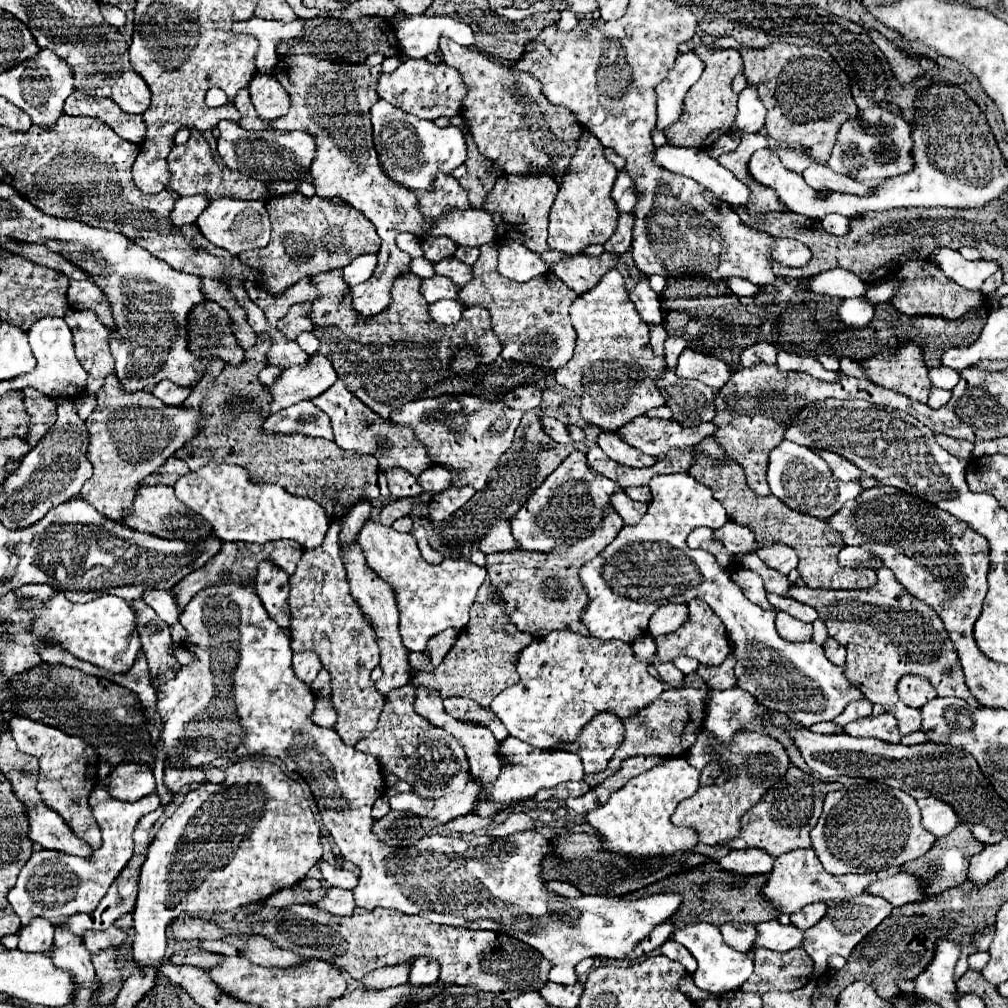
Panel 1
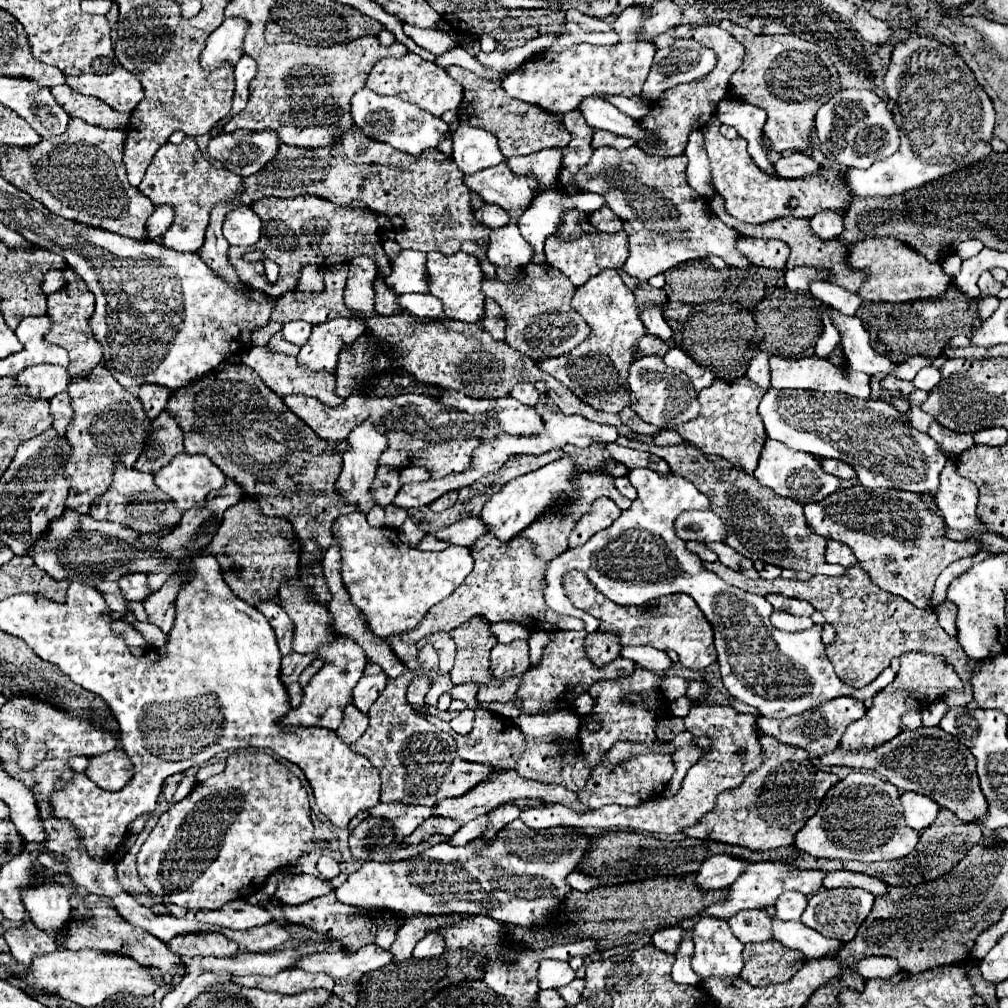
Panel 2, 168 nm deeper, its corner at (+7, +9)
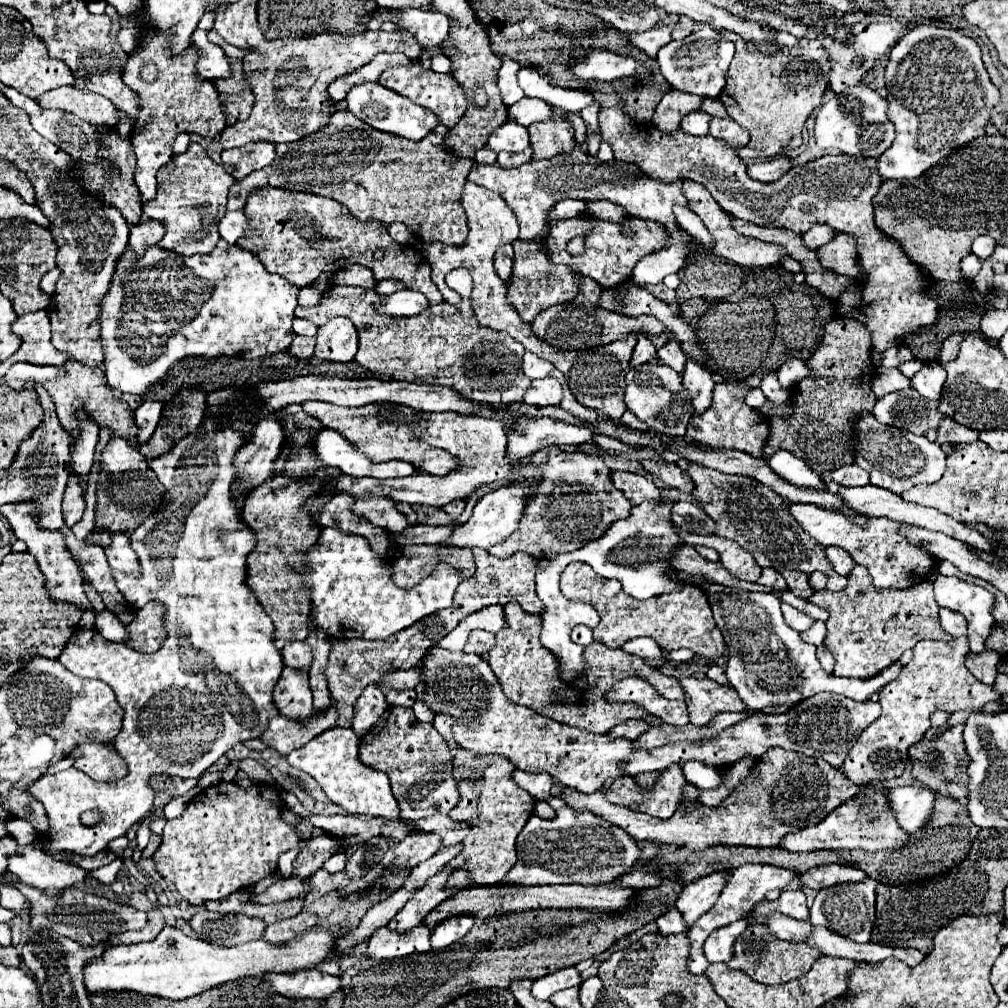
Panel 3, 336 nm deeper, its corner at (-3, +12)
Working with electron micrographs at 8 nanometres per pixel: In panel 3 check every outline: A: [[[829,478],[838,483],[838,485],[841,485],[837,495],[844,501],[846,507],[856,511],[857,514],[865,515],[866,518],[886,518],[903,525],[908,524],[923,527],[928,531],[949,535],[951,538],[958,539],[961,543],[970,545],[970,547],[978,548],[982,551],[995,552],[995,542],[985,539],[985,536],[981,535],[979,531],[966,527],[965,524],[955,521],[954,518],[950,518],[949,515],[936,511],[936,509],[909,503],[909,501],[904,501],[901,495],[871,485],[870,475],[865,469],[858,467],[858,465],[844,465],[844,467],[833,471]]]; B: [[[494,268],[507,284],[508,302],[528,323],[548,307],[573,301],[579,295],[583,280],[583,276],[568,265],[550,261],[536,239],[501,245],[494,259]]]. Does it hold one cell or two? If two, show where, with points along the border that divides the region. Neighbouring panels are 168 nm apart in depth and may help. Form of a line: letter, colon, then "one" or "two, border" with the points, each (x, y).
A: two, border (870, 485), (855, 486), (841, 486)
B: two, border (511, 244), (514, 254), (513, 265), (510, 272), (510, 280), (506, 283)

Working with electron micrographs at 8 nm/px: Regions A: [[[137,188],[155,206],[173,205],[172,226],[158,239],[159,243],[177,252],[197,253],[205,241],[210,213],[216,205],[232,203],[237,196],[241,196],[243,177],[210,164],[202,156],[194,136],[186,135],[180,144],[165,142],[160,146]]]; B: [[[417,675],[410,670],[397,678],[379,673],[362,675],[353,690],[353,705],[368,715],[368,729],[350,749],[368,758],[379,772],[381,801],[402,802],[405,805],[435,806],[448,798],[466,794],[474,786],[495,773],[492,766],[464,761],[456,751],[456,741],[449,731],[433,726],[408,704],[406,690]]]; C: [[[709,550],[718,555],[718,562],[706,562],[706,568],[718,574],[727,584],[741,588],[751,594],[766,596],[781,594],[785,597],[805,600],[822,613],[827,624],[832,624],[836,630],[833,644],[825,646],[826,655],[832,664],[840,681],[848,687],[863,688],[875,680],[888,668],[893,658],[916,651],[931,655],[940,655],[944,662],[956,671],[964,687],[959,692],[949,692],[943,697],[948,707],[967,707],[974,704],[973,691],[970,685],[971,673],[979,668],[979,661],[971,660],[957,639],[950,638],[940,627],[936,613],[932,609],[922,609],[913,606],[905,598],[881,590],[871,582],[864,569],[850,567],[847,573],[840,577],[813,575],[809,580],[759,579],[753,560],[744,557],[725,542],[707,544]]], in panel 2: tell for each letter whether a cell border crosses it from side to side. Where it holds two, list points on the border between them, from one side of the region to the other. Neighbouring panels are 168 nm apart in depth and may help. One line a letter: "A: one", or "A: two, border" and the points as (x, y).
A: one
B: two, border (389, 678), (381, 693), (367, 710), (367, 714)
C: two, border (719, 561), (752, 579), (758, 579)

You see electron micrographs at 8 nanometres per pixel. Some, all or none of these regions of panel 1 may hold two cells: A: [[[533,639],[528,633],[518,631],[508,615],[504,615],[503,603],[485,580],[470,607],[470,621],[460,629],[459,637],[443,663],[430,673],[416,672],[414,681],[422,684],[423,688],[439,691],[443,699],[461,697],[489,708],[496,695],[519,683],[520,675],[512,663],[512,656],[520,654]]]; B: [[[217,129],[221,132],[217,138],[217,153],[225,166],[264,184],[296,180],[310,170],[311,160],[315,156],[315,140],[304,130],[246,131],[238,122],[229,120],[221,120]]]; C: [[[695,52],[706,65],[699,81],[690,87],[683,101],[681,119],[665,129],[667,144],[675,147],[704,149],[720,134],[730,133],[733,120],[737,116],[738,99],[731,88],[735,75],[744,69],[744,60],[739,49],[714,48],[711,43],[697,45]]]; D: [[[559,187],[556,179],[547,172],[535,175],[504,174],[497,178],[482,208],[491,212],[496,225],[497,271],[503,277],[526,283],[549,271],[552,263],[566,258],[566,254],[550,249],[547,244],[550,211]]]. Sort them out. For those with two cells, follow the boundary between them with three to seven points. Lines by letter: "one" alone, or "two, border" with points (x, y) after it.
A: one
B: one
C: one
D: two, border (497, 240), (518, 240), (524, 246), (537, 253), (549, 266)

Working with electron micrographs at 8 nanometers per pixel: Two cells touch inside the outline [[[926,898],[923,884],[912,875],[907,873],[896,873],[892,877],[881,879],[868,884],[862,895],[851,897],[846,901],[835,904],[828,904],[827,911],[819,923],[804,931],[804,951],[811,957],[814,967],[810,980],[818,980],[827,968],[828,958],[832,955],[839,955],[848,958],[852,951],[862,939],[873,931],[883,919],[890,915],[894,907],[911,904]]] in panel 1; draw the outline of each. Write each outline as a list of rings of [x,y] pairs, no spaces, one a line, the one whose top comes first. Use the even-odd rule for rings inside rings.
[[[902,872],[868,884],[864,888],[864,892],[867,892],[868,895],[883,898],[892,907],[902,907],[902,905],[926,898],[923,884],[916,878],[912,878],[912,875]]]
[[[867,892],[846,901],[835,904],[828,904],[827,911],[819,923],[804,931],[804,951],[811,957],[814,967],[810,980],[818,980],[827,968],[828,958],[832,955],[839,955],[848,958],[852,951],[862,939],[873,931],[883,919],[890,915],[894,907],[883,898],[868,895]]]

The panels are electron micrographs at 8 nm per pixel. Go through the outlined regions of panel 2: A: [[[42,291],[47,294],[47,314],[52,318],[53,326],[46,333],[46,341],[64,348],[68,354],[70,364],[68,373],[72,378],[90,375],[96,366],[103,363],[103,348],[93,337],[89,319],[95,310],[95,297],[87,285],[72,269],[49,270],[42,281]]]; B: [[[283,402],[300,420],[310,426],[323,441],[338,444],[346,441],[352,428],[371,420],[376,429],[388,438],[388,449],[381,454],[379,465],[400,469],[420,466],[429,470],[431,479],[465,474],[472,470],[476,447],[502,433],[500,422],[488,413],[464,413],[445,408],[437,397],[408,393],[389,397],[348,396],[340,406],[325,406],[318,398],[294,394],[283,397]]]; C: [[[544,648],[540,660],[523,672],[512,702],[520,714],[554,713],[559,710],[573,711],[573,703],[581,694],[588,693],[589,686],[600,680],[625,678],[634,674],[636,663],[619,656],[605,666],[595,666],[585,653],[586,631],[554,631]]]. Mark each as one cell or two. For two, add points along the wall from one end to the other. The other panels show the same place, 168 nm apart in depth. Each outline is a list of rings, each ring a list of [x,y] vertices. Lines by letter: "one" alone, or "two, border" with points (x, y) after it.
A: two, border (66, 270), (64, 276), (68, 284), (67, 286), (47, 295)
B: one
C: one

